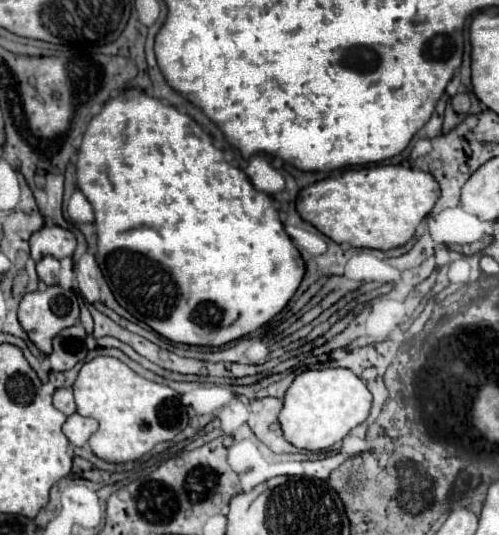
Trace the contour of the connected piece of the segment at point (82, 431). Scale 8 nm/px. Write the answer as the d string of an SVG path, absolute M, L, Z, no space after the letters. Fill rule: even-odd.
M71 414L67 418L67 422L63 424L63 434L67 436L67 440L73 444L73 446L85 446L89 436L97 430L97 420L93 418L85 418L81 414Z

